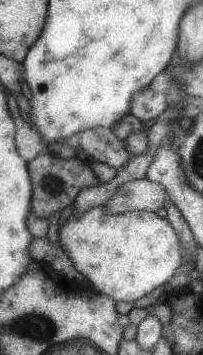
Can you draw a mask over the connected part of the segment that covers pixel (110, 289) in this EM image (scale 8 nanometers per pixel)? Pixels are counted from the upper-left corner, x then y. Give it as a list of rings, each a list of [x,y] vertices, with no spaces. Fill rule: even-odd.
[[[96,206],[82,213],[80,217],[68,217],[58,227],[58,243],[60,249],[66,251],[74,269],[86,277],[85,283],[94,291],[118,301],[136,301],[150,293],[154,288],[166,283],[168,277],[176,273],[182,265],[180,237],[174,231],[173,224],[167,218],[160,218],[152,212],[132,210],[130,212],[110,215],[105,206]]]

